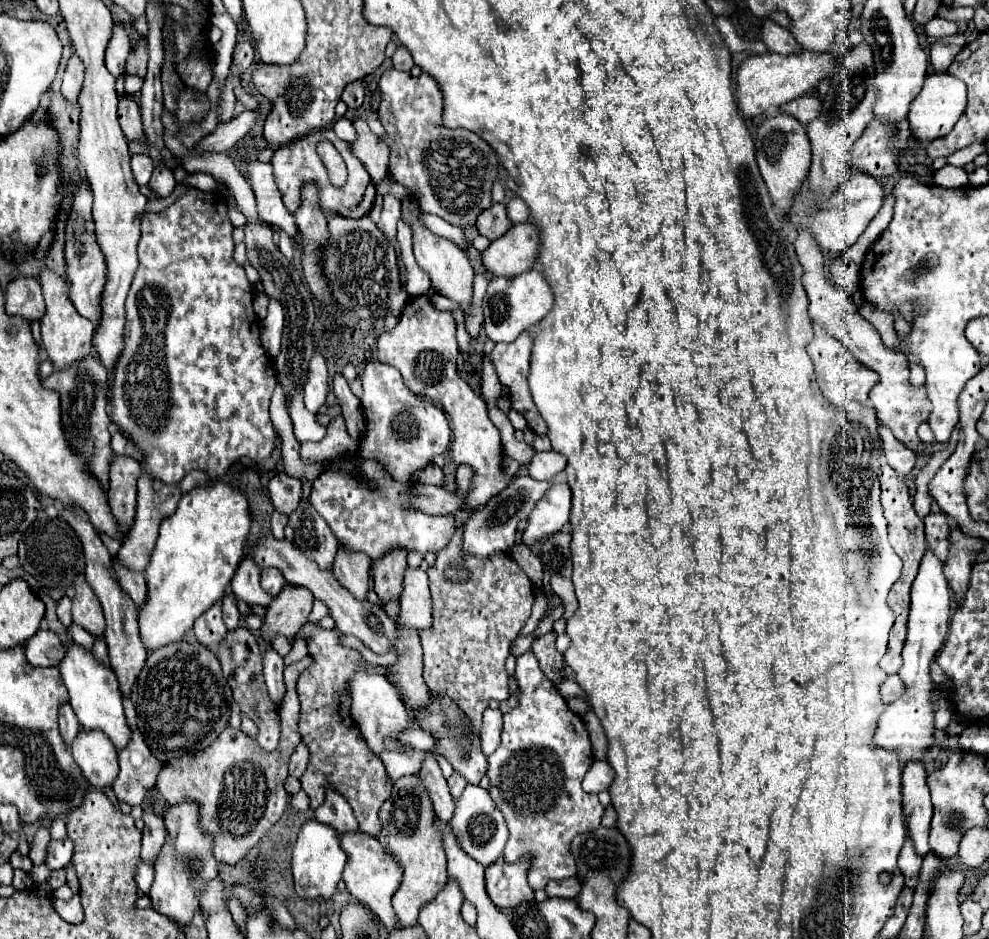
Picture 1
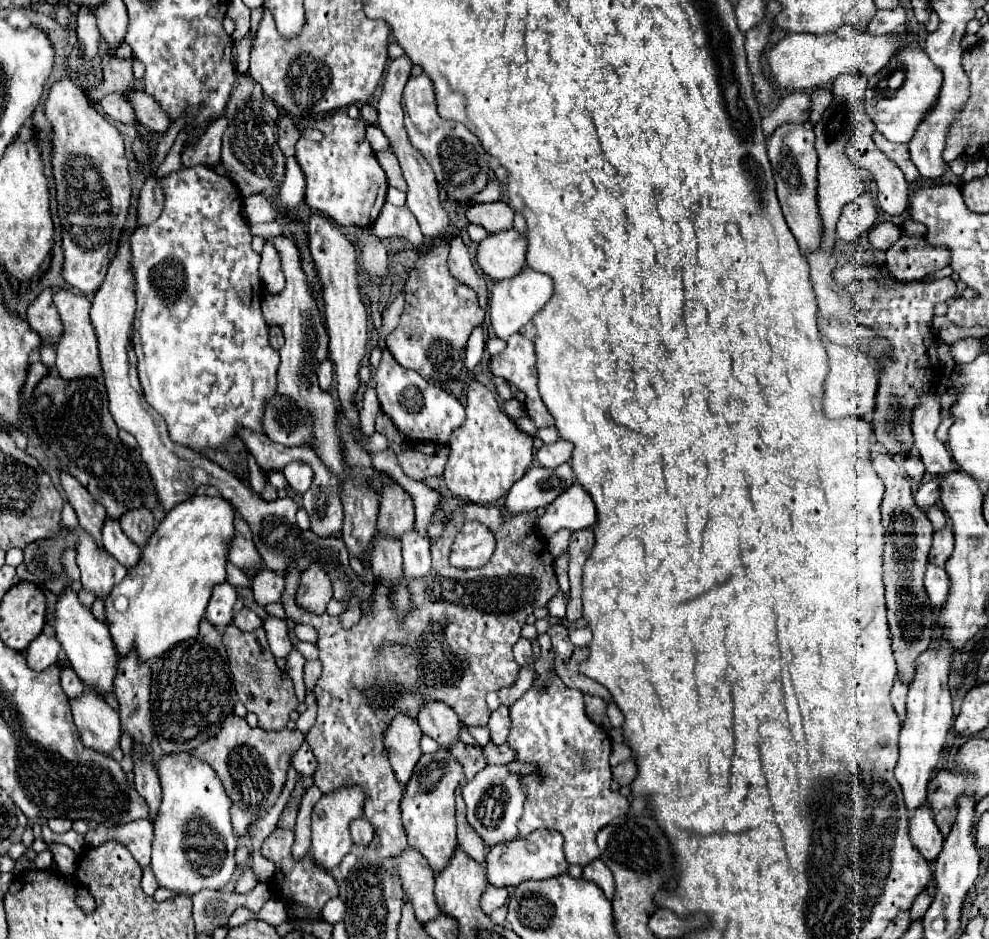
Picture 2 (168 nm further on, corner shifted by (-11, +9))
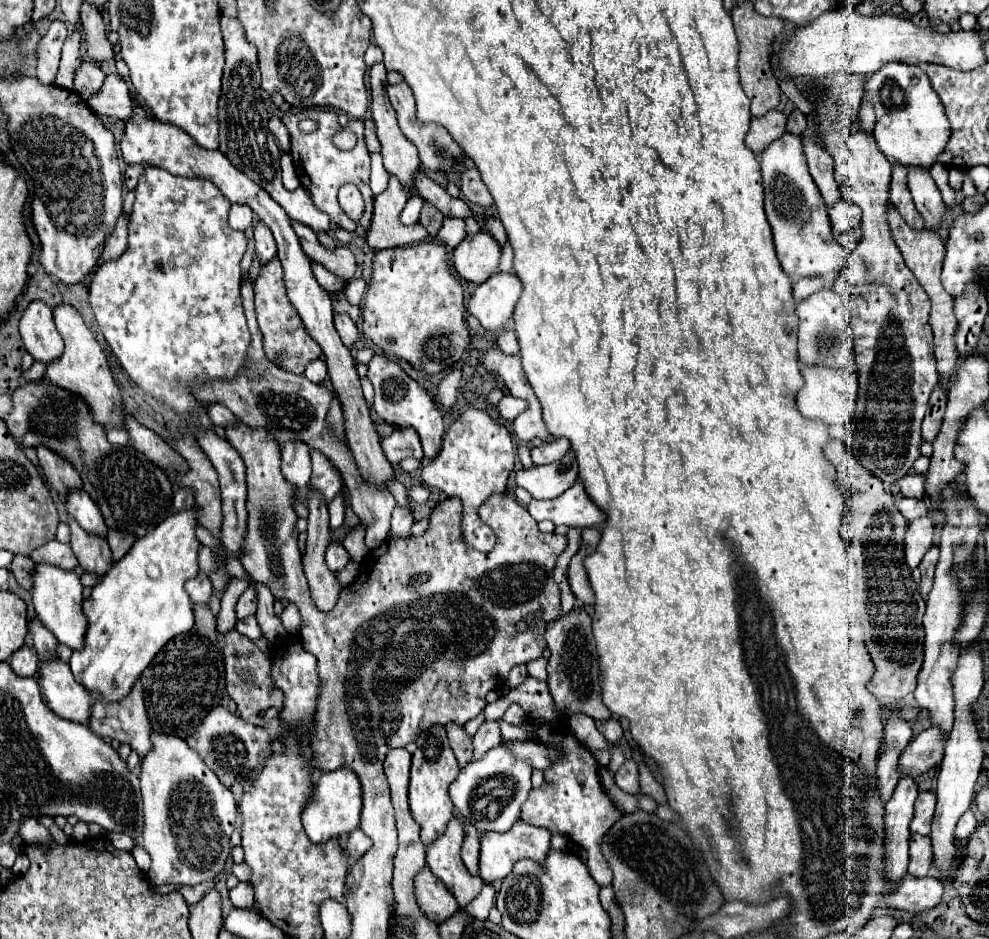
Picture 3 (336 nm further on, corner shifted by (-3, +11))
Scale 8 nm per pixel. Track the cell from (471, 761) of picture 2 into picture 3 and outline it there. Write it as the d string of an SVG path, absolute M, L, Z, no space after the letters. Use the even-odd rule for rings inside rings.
M485 721L473 737L473 759L481 759L489 749L497 747L499 743L501 743L499 723L497 721Z

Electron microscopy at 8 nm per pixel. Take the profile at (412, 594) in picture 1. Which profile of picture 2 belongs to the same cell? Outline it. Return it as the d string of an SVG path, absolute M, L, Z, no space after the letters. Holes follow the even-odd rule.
M415 529L407 531L401 539L403 547L403 571L411 579L425 577L431 569L431 555L429 555L429 537L419 535Z

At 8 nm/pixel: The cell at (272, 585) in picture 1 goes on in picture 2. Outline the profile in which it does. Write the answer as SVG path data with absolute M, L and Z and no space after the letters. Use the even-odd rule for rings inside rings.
M263 569L261 575L255 575L253 581L251 581L255 603L261 605L261 607L265 607L269 603L279 601L281 593L283 593L283 585L285 585L285 581L283 581L281 573Z

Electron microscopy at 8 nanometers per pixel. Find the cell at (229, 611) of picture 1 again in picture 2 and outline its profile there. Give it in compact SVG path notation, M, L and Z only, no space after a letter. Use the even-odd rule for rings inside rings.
M241 609L239 615L233 619L233 625L237 625L241 631L255 631L263 625L263 621L251 609Z

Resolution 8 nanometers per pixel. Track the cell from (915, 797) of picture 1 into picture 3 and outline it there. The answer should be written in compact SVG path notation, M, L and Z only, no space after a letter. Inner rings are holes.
M913 833L909 839L909 873L915 877L929 875L931 869L931 839Z

